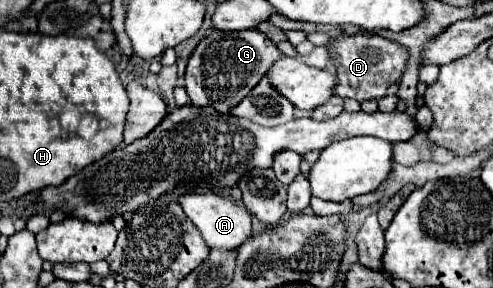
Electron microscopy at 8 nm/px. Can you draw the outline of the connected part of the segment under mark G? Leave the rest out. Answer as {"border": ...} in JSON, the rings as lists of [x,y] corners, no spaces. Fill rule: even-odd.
{"border":[[[218,30],[206,34],[192,52],[186,66],[186,92],[192,106],[210,106],[220,114],[228,114],[268,72],[268,68],[282,56],[266,34],[258,30],[240,30],[222,34]]]}

